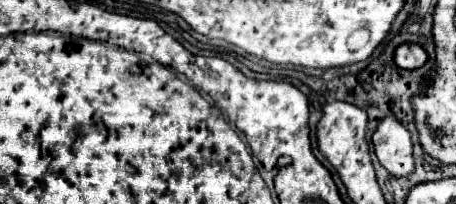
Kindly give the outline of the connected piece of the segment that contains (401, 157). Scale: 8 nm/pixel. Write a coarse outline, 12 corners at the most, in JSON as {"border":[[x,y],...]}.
{"border":[[393,116],[373,134],[375,154],[393,176],[415,170],[411,136]]}

